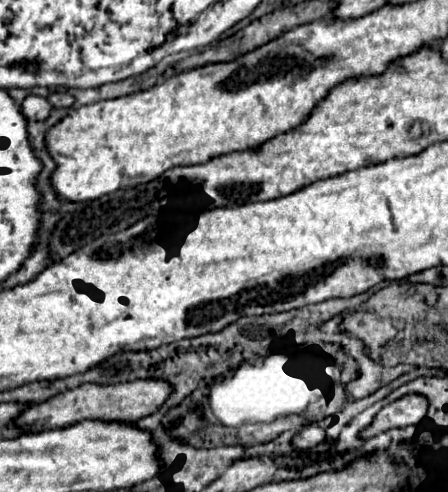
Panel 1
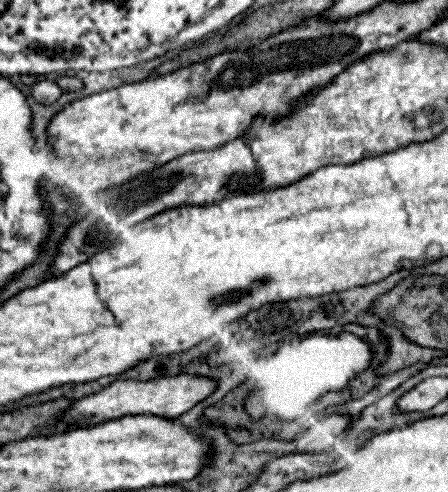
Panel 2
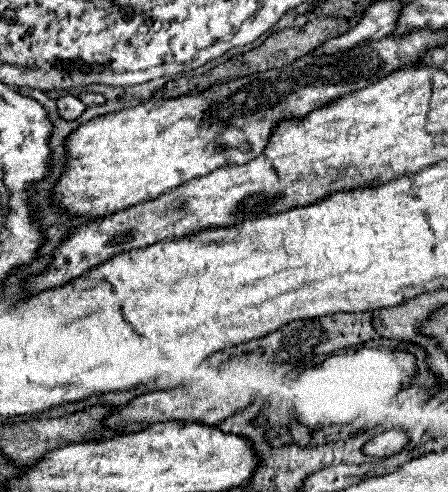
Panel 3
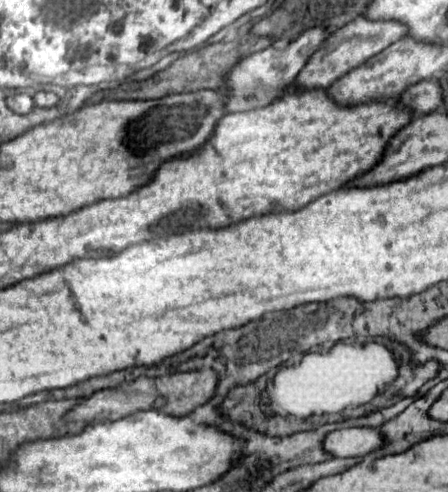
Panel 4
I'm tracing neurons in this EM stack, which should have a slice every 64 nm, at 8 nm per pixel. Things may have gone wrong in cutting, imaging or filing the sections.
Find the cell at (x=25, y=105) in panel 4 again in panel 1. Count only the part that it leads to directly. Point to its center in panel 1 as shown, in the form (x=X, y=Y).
(x=34, y=108)

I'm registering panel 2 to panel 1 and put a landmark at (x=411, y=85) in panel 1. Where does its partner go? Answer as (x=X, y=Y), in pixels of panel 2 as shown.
(x=425, y=73)

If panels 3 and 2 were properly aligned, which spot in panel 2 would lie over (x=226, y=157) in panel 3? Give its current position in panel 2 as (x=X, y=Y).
(x=200, y=138)

